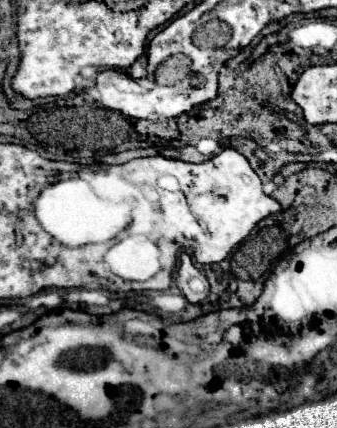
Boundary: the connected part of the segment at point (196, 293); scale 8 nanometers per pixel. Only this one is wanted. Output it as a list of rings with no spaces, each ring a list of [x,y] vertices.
[[[185,251],[181,253],[181,265],[179,265],[175,283],[189,303],[199,303],[209,295],[209,281],[205,273],[193,265],[191,257]]]

